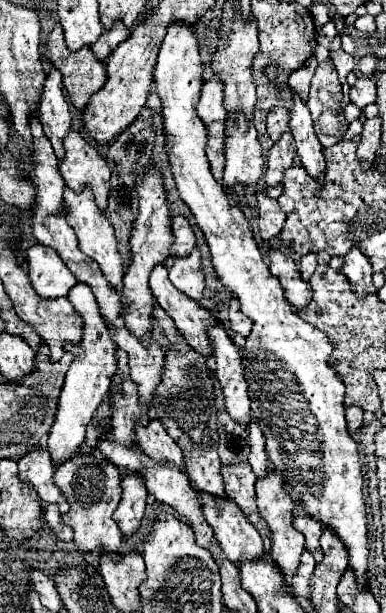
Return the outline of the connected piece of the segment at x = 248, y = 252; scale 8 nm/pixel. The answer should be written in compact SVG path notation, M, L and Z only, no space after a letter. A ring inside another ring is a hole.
M175 22L175 24L171 24L169 28L167 28L167 34L165 34L165 38L163 38L163 44L161 44L161 50L159 50L159 56L157 56L157 66L155 66L155 84L157 84L157 94L159 94L159 98L161 98L161 116L163 116L163 130L165 130L165 148L167 148L167 158L169 158L169 166L171 166L171 172L173 172L173 180L175 180L175 184L177 184L177 190L179 190L179 196L181 196L181 200L189 206L189 210L193 212L193 216L195 216L195 220L197 220L197 226L203 230L203 234L205 234L205 240L207 240L207 246L209 246L209 252L211 252L211 262L213 262L213 268L215 268L215 272L217 272L217 276L219 276L219 280L221 280L221 284L225 286L225 288L229 288L237 298L239 298L239 302L241 302L241 312L243 314L247 314L251 320L253 320L253 330L251 330L251 334L247 336L247 344L245 344L245 348L243 348L243 368L245 368L245 380L247 380L247 384L249 384L249 396L251 396L251 412L253 412L253 418L255 420L259 420L259 426L261 426L261 430L263 430L263 434L265 434L265 448L267 448L267 454L269 454L269 460L273 460L273 466L277 468L277 470L281 470L283 472L283 476L285 476L285 484L289 486L289 490L305 504L305 508L307 508L307 512L309 514L313 514L313 518L317 518L317 520L321 520L323 524L327 524L343 542L345 542L345 546L347 546L347 550L349 550L349 566L355 570L355 576L357 576L357 582L363 586L365 582L367 582L367 518L365 518L365 502L363 502L363 492L361 492L361 484L363 484L363 478L361 478L361 464L359 464L359 454L357 454L357 444L353 442L353 438L349 436L349 432L347 432L347 424L345 424L345 406L343 406L343 394L345 394L345 386L343 386L343 382L339 380L339 376L337 376L337 372L333 372L331 368L329 368L329 352L331 352L331 340L325 336L325 332L321 332L321 330L317 330L317 328L313 328L311 324L307 324L305 320L301 320L295 312L293 312L293 306L285 300L285 290L283 290L283 286L281 286L281 282L269 272L269 268L267 268L267 264L263 262L263 258L261 258L261 252L259 252L259 246L257 246L257 242L255 242L255 238L253 238L253 232L251 232L251 226L249 226L249 222L247 222L247 218L245 218L245 214L243 214L243 210L241 208L237 208L237 206L231 206L231 202L229 202L229 196L227 196L227 192L223 190L223 186L213 178L213 174L211 174L211 168L209 168L209 160L207 160L207 154L205 154L205 148L207 148L207 140L209 140L209 134L207 134L207 128L203 126L203 122L201 122L201 118L197 116L197 110L195 110L195 106L197 106L197 100L199 100L199 96L201 96L201 84L203 84L203 80L201 80L201 58L199 58L199 46L197 46L197 38L195 38L195 34L193 34L193 30L191 30L191 26L185 26L185 24L181 24L181 22Z

